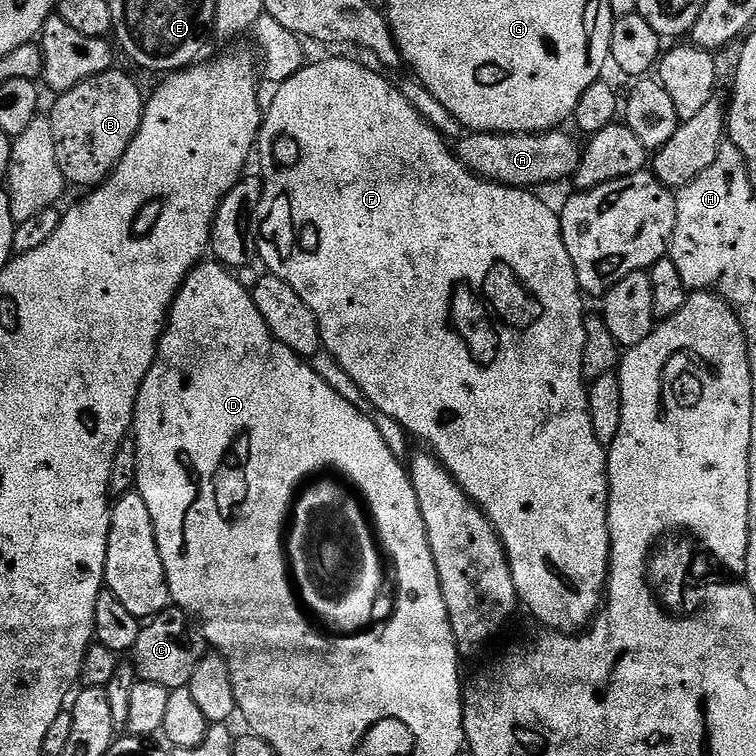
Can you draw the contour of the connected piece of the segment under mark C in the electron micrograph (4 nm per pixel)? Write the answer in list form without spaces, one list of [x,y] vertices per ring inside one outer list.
[[[169,606],[163,608],[141,627],[138,642],[132,647],[130,659],[136,667],[135,675],[139,679],[154,682],[158,686],[171,690],[187,688],[194,666],[198,666],[198,662],[205,654],[206,641],[203,631],[193,623],[187,612]]]

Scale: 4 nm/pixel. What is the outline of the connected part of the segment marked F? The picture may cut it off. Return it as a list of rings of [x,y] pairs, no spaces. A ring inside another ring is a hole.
[[[320,60],[317,64],[305,63],[303,68],[291,76],[285,84],[279,85],[272,96],[272,101],[267,101],[266,111],[262,116],[260,135],[258,137],[258,160],[260,156],[260,168],[264,181],[264,193],[260,199],[260,205],[256,211],[256,222],[254,231],[256,234],[256,250],[259,263],[264,263],[271,275],[282,278],[310,306],[314,318],[320,327],[320,342],[325,353],[336,360],[341,370],[349,375],[358,384],[365,400],[374,402],[377,413],[381,416],[394,418],[404,431],[408,433],[413,441],[421,440],[423,447],[431,455],[443,464],[446,471],[458,482],[458,486],[468,495],[468,499],[475,500],[482,509],[488,521],[495,528],[500,543],[504,545],[505,552],[508,553],[508,565],[514,578],[517,597],[522,598],[522,604],[532,611],[532,616],[536,620],[541,620],[545,624],[545,629],[555,630],[560,634],[576,634],[587,629],[591,625],[594,617],[602,607],[602,601],[606,596],[608,587],[608,563],[612,557],[612,539],[608,529],[608,453],[605,445],[598,442],[594,434],[594,426],[590,422],[588,413],[588,388],[582,374],[582,354],[586,346],[586,330],[584,322],[586,311],[584,312],[585,297],[580,291],[580,283],[574,270],[574,262],[570,262],[570,254],[566,254],[566,242],[562,238],[560,229],[560,217],[554,210],[544,206],[536,197],[535,191],[523,188],[508,188],[505,184],[492,184],[489,180],[482,179],[481,176],[474,175],[466,165],[460,161],[459,156],[450,147],[449,141],[418,110],[413,106],[395,83],[391,84],[383,71],[375,72],[372,68],[367,68],[364,64],[359,64],[356,60]]]

